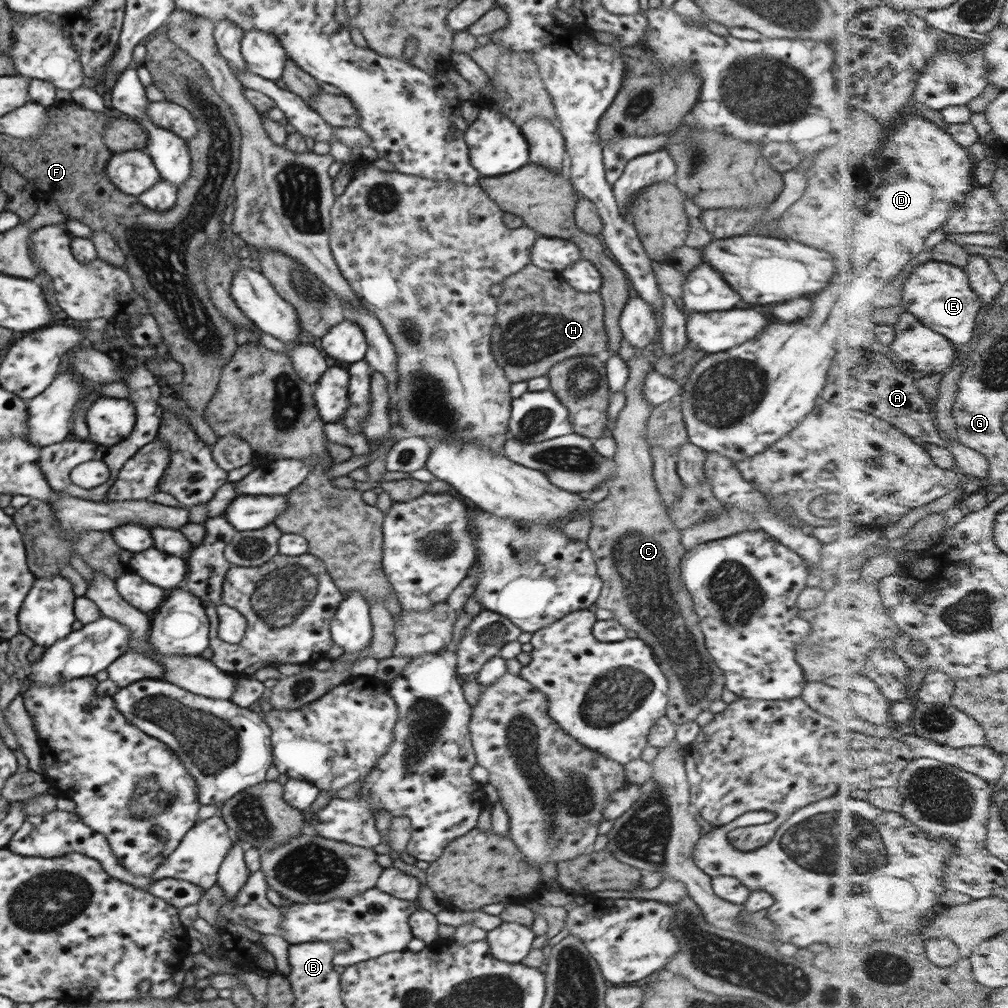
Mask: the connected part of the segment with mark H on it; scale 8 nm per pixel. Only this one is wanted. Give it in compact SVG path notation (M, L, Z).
M532 263L510 275L501 285L504 290L497 298L499 312L491 332L491 349L498 366L503 368L511 383L544 376L552 366L567 358L596 355L607 350L609 336L603 321L604 300L598 292L580 292L565 281L560 271L544 270Z

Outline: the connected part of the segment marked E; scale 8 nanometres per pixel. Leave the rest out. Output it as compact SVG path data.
M935 259L920 265L909 276L902 304L930 328L948 336L957 348L977 338L977 326L985 312L984 301L974 290L967 268Z

